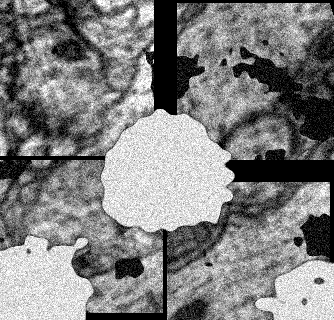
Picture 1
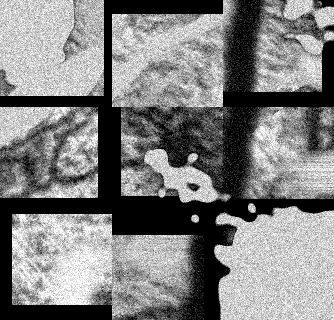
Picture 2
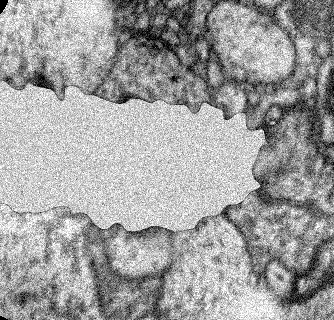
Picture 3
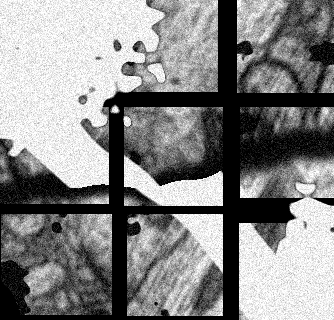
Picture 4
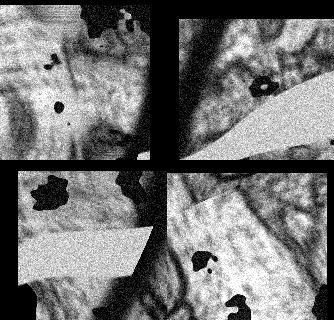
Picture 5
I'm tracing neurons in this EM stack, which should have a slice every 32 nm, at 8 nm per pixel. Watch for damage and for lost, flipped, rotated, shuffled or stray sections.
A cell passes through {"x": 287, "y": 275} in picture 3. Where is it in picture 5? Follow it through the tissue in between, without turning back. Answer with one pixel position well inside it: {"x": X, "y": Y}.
{"x": 301, "y": 226}

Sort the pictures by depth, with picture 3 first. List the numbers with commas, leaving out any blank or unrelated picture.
3, 4, 5, 2, 1

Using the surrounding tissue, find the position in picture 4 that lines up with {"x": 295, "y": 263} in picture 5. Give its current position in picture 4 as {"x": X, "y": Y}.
{"x": 154, "y": 0}

